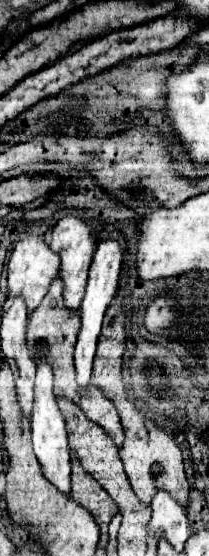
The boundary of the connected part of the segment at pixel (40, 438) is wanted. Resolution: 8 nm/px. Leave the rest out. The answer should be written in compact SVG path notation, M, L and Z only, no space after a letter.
M42 364L36 372L34 412L32 412L32 442L34 442L34 454L42 466L42 474L62 494L70 494L70 452L68 452L66 424L64 424L64 418L58 410L56 398L52 394L52 368L48 364Z

